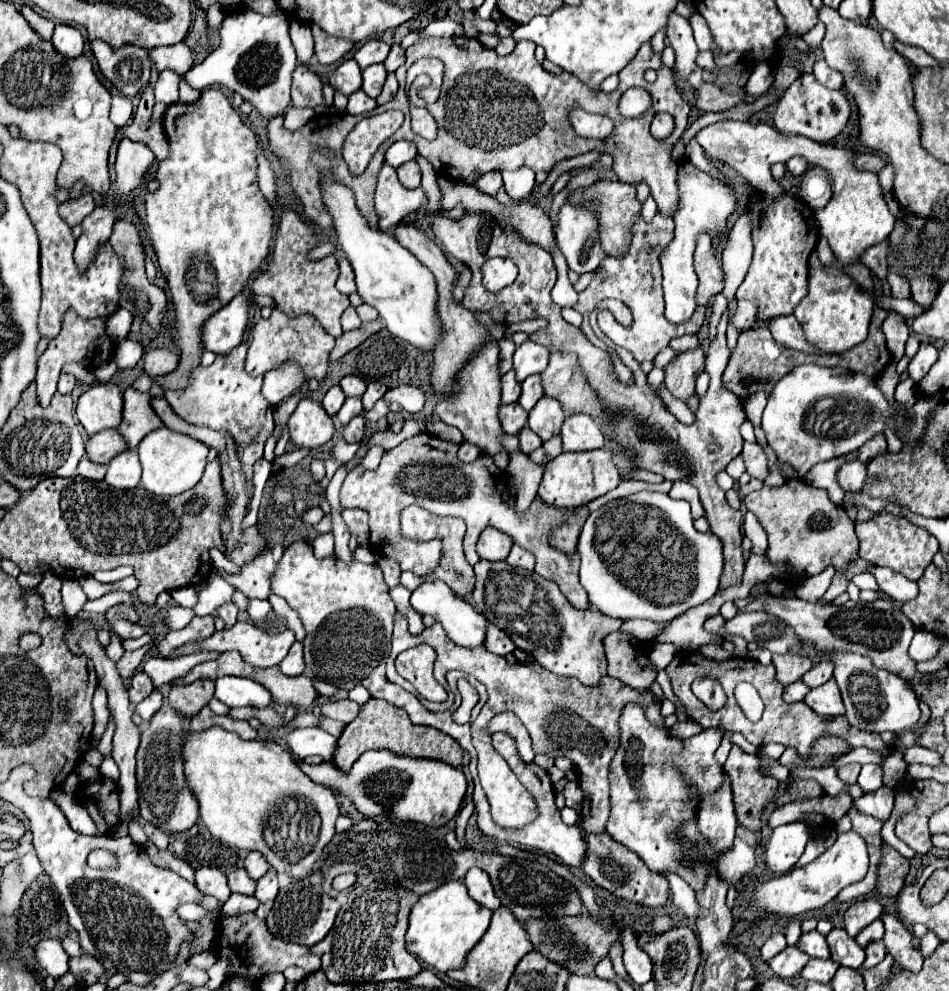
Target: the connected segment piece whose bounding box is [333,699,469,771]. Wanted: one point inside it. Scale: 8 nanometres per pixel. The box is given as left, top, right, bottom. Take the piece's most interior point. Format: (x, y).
(380, 724)

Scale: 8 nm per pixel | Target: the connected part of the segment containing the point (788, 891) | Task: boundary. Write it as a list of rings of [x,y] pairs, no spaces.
[[[853,829],[839,833],[837,841],[825,853],[821,853],[813,863],[809,863],[805,867],[795,867],[793,871],[789,871],[781,877],[773,877],[773,879],[767,879],[765,883],[761,883],[749,899],[735,905],[735,919],[753,923],[759,917],[763,917],[765,913],[799,915],[805,911],[821,909],[825,903],[835,899],[841,889],[845,889],[851,883],[861,881],[867,873],[867,867],[869,867],[867,841]]]

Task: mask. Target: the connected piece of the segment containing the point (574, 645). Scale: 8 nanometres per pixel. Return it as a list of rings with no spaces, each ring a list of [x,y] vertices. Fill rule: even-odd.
[[[481,559],[475,565],[475,577],[477,583],[471,599],[473,605],[487,617],[487,621],[507,631],[515,645],[531,653],[535,661],[545,669],[551,669],[557,675],[577,677],[587,687],[599,687],[601,677],[607,675],[603,639],[611,631],[621,627],[621,619],[611,619],[593,609],[575,609],[553,581],[539,577],[535,571],[527,573],[527,579],[523,579],[523,575],[519,575],[519,571],[513,571],[505,561]],[[521,585],[541,587],[543,603],[521,603],[527,597],[527,593],[531,593],[527,591],[527,587]]]

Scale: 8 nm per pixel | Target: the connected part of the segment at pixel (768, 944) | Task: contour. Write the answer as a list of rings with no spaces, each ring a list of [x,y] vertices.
[[[773,935],[765,941],[765,945],[761,947],[761,957],[763,961],[769,961],[771,957],[775,957],[779,951],[783,951],[787,947],[787,941],[785,941],[785,935]]]

